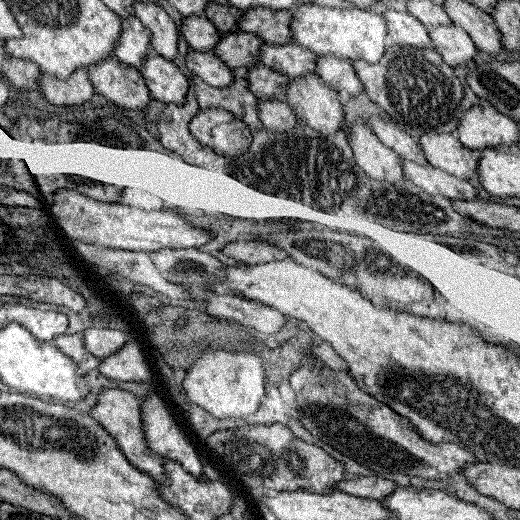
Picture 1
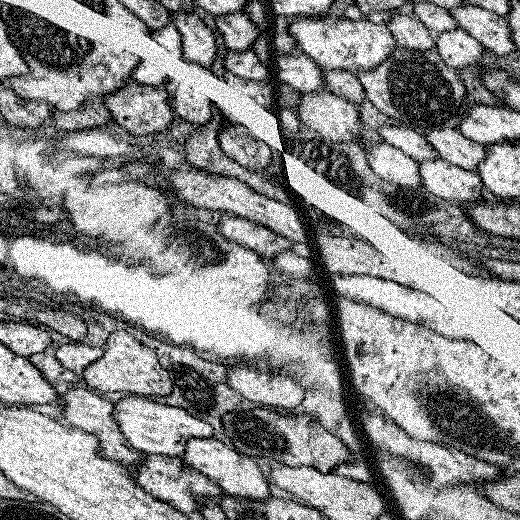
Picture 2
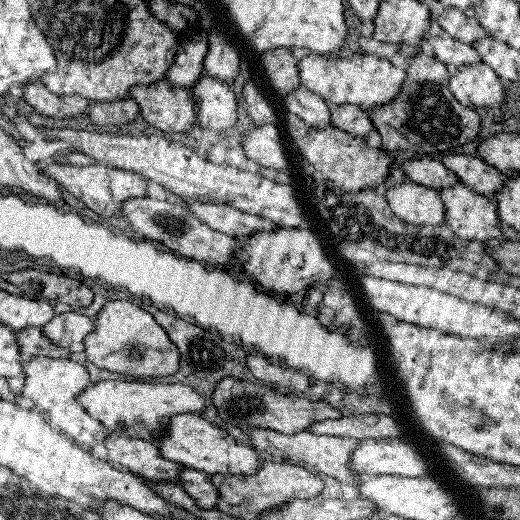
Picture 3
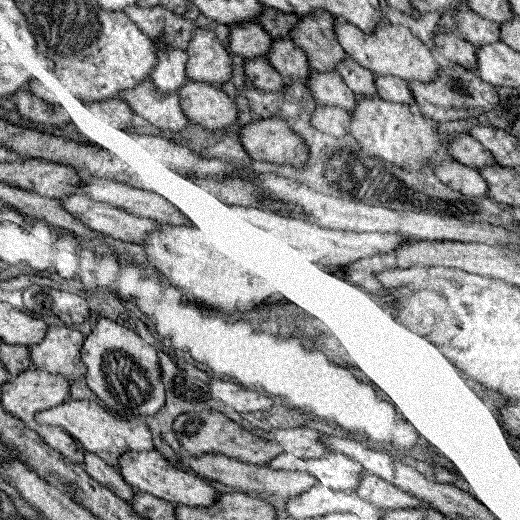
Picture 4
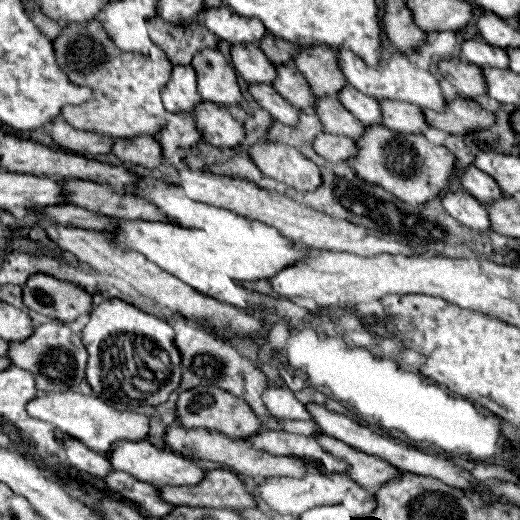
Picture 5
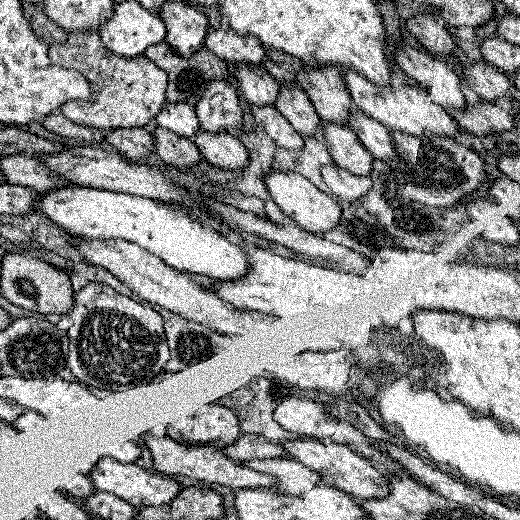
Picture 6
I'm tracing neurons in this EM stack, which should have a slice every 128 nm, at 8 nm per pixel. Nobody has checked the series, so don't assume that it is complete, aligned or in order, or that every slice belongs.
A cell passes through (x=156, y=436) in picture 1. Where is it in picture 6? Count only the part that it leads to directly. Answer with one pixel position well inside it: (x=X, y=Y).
(x=59, y=400)

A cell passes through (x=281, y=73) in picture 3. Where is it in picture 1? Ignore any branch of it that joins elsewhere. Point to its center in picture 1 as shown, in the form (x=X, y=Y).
(x=274, y=27)

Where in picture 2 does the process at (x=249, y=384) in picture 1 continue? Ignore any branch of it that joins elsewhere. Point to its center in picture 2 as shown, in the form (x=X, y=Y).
(x=276, y=391)

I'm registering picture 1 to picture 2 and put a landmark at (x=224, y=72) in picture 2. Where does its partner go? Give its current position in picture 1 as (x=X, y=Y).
(x=201, y=80)

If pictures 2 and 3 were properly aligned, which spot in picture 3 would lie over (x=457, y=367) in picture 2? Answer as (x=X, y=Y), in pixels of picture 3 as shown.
(x=459, y=367)

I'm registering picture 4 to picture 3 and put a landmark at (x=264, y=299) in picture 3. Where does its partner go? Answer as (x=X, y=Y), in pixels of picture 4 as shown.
(x=215, y=318)

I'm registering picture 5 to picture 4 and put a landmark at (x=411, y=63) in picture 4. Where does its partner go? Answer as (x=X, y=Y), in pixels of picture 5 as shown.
(x=400, y=78)

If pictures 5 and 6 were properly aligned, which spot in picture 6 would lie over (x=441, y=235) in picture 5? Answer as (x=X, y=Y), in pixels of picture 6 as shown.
(x=450, y=230)

